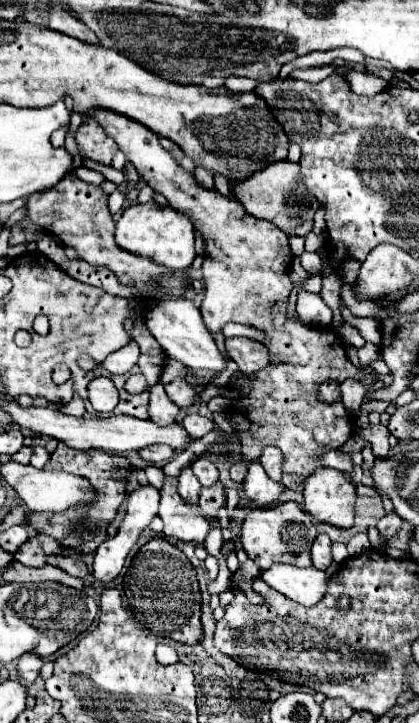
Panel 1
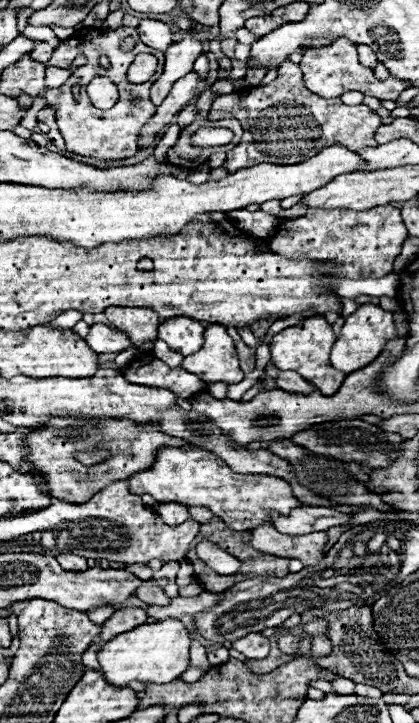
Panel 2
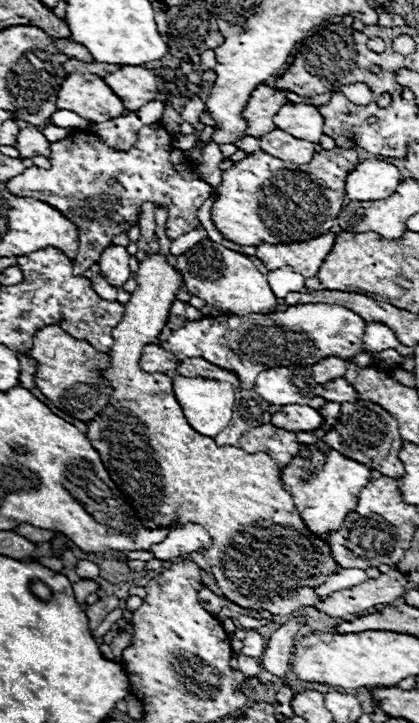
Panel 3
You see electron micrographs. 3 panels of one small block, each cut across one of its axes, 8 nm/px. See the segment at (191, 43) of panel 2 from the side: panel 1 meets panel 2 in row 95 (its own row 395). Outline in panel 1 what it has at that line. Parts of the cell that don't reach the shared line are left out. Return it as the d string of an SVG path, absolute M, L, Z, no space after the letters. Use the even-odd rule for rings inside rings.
M158 382L156 386L150 388L148 412L150 412L150 418L160 426L176 422L176 418L178 418L180 408L176 404L172 404L172 400L164 394L164 384L162 382Z

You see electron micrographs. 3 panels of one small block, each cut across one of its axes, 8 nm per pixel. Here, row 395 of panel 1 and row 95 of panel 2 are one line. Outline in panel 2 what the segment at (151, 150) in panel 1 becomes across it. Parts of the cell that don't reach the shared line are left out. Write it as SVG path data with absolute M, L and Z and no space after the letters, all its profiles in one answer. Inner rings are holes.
M290 60L278 68L278 78L272 84L218 96L212 102L210 118L220 120L226 114L238 118L244 128L240 144L228 152L228 160L224 162L224 168L228 172L256 166L260 162L304 162L332 144L342 144L354 152L368 146L376 146L374 134L382 124L382 118L366 104L346 106L340 98L324 100L310 92L304 86L300 66Z

